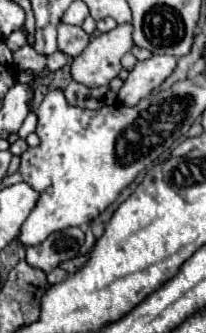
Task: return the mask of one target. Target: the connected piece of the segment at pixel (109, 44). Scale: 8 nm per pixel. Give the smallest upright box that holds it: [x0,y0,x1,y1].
[71,25,131,87]

